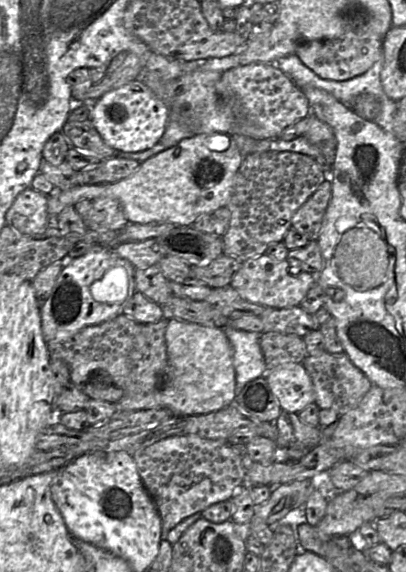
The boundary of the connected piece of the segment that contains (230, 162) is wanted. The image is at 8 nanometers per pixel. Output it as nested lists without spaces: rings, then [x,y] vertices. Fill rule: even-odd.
[[[223,133],[195,134],[146,159],[127,178],[114,183],[91,185],[91,196],[117,199],[129,223],[167,222],[176,226],[192,226],[199,216],[227,206],[235,175],[243,158],[228,135]]]

